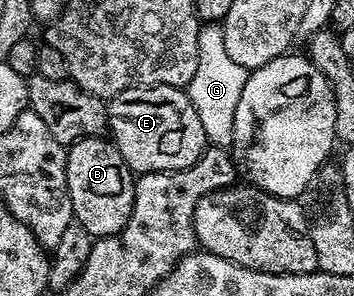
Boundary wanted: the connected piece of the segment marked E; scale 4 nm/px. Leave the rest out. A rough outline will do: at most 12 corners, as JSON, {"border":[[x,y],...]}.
{"border":[[129,87],[106,103],[134,173],[182,171],[208,146],[183,88]]}

